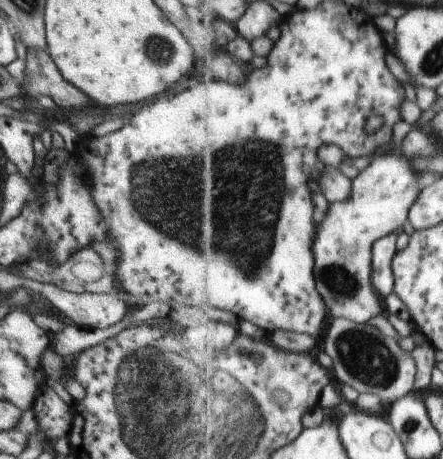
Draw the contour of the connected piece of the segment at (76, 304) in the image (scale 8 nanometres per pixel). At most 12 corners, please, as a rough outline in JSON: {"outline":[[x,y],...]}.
{"outline":[[21,278],[80,328],[106,329],[122,321],[126,302],[108,294],[68,293]]}

